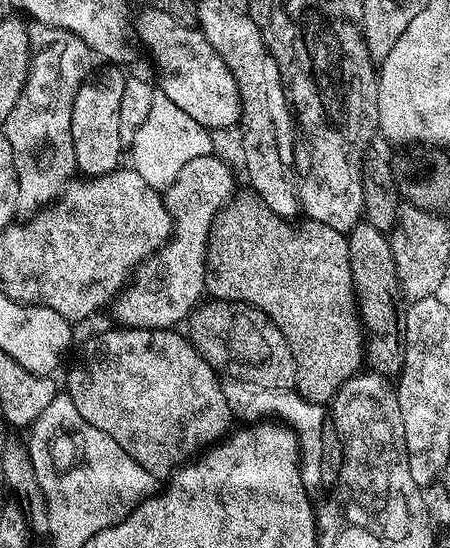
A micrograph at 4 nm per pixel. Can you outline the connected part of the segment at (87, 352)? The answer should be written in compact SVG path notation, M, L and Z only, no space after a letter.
M115 328L108 329L105 333L94 334L81 347L80 358L68 373L66 391L74 407L78 407L78 415L82 415L82 419L86 419L90 427L106 431L106 435L110 435L110 439L114 439L114 443L118 443L118 447L122 447L122 451L130 455L130 459L146 467L150 475L157 479L167 478L173 470L185 464L197 450L215 442L225 432L226 406L221 380L216 370L209 367L206 359L202 359L191 340L185 334L183 337L182 334L176 333L180 331L175 328Z

